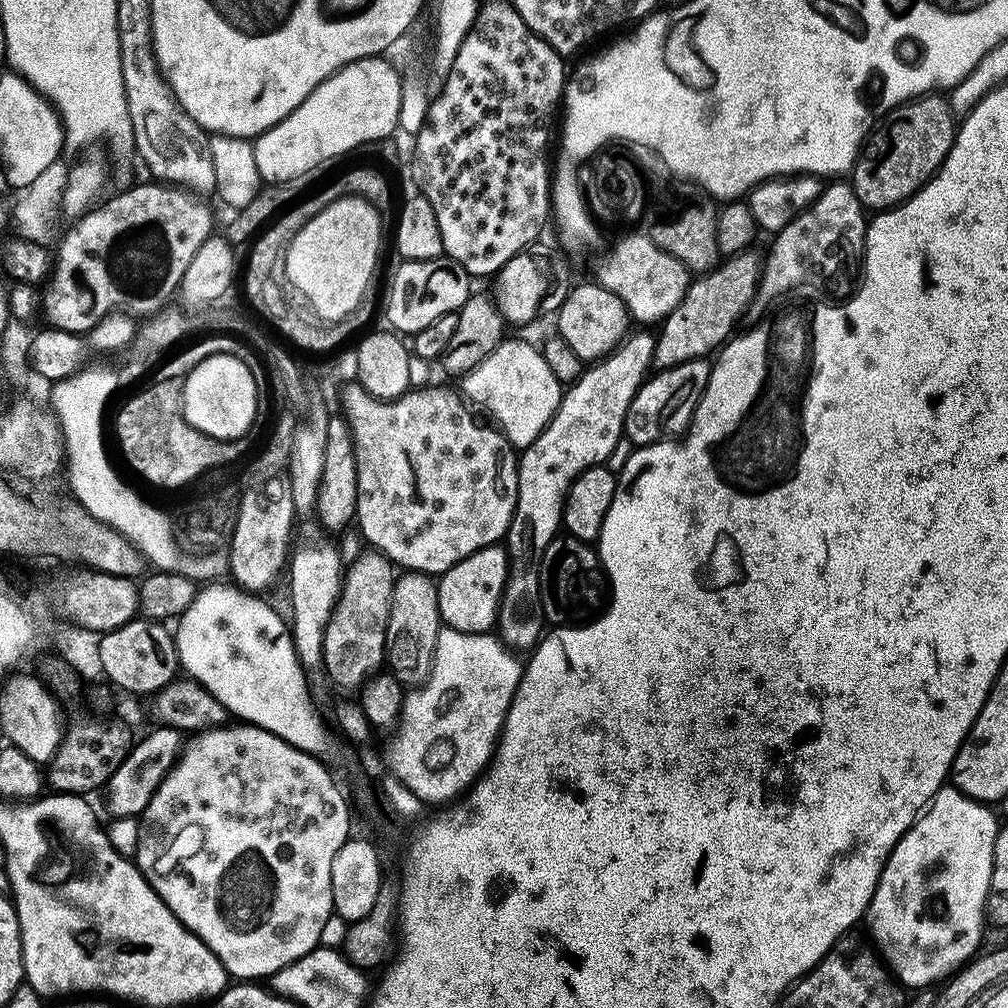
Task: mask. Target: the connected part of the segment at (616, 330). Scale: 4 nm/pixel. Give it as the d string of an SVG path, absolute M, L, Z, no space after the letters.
M598 282L577 283L560 307L555 320L565 346L578 359L588 360L587 362L599 362L605 356L611 356L628 339L634 328L632 315L626 310L624 303Z

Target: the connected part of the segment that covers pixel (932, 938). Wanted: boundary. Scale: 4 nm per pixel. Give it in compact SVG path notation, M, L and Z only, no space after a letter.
M945 786L892 851L878 882L878 890L868 907L866 925L875 951L905 989L932 990L928 988L935 984L943 985L965 965L971 964L981 951L990 878L994 874L994 842L1002 827L1001 821L996 821L992 812L995 811L989 805L979 804L955 786Z

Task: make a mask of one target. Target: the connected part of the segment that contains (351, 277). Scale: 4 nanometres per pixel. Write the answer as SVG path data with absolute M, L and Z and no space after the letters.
M347 196L345 200L334 202L326 210L322 210L318 218L314 218L301 232L297 232L286 258L286 280L308 299L309 306L321 316L317 316L321 321L336 324L340 320L347 320L350 314L354 314L354 310L358 310L366 290L373 287L372 275L380 260L380 239L384 236L380 220L381 213L377 212L374 205L358 196Z

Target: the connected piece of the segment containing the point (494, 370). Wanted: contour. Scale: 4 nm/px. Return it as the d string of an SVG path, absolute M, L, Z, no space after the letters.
M512 338L505 339L504 343L498 346L498 350L494 350L494 354L490 354L490 358L482 362L482 366L478 366L463 377L462 384L464 384L464 388L462 387L464 399L481 413L489 412L492 415L491 423L503 432L504 437L517 450L529 448L534 446L534 442L538 442L538 438L550 426L554 414L558 414L566 391L565 385L560 385L551 362L534 345L527 344L524 340L512 340Z

